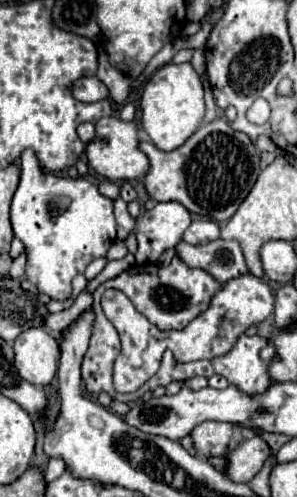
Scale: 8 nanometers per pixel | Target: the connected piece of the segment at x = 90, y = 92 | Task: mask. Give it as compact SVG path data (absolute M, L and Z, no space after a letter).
M84 77L74 83L74 97L82 103L96 103L108 99L108 87L96 77Z

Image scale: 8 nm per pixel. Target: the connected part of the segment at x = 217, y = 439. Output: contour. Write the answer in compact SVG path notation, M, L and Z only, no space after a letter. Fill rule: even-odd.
M204 421L190 431L190 437L198 457L220 457L230 445L232 425L224 425L220 421Z

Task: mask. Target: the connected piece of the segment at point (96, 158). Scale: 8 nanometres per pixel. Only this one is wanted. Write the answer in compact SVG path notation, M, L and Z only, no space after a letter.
M114 115L102 117L96 123L96 137L86 145L86 157L88 165L100 173L102 177L110 181L132 181L132 179L144 179L150 163L148 157L138 147L138 123L136 121L122 121Z

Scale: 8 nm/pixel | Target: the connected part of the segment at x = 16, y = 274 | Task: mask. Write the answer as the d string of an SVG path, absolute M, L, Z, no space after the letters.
M23 250L22 253L13 260L13 264L11 265L9 276L12 279L21 279L24 275L26 266L26 251Z

